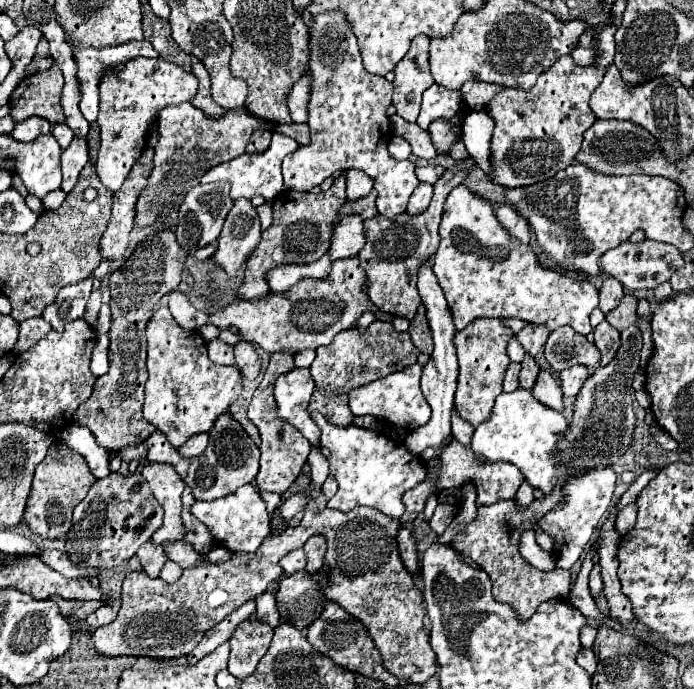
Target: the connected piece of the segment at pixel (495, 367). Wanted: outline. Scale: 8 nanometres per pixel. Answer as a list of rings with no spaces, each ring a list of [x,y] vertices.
[[[476,319],[472,325],[468,325],[462,331],[456,331],[454,345],[456,345],[456,355],[458,355],[458,385],[456,385],[456,395],[454,395],[454,407],[458,415],[470,423],[472,427],[478,427],[490,417],[494,399],[502,393],[502,379],[512,363],[506,347],[508,341],[514,337],[512,329],[504,325],[504,319]]]

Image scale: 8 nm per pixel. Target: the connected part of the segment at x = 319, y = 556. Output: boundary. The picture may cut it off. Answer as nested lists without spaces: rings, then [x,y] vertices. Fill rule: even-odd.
[[[314,535],[312,539],[308,539],[304,543],[304,551],[306,551],[306,571],[308,573],[316,573],[318,569],[322,569],[324,565],[324,553],[326,553],[326,539],[322,535]]]

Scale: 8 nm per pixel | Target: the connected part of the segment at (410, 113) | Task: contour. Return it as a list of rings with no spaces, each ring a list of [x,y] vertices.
[[[418,35],[394,69],[396,79],[392,105],[396,107],[396,113],[408,123],[416,123],[422,93],[434,83],[428,63],[428,43],[430,39],[426,35]]]

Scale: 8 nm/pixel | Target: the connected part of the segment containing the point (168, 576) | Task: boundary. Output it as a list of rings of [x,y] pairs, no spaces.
[[[168,561],[160,573],[160,579],[164,579],[166,583],[174,583],[180,579],[180,575],[182,575],[182,569],[174,561]]]

